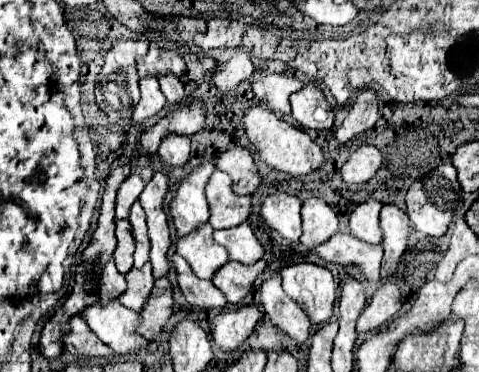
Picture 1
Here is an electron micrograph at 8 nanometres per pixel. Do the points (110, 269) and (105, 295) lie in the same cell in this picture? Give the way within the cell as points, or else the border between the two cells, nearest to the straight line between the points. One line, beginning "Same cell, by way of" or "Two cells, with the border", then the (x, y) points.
Same cell, by way of (108, 282)

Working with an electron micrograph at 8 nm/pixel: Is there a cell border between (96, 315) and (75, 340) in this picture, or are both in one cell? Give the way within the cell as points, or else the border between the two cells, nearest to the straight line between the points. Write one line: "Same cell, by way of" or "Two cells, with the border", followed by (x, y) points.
Two cells, with the border (81, 315), (83, 320), (90, 326), (90, 329), (100, 338), (100, 341), (108, 345), (113, 352)

